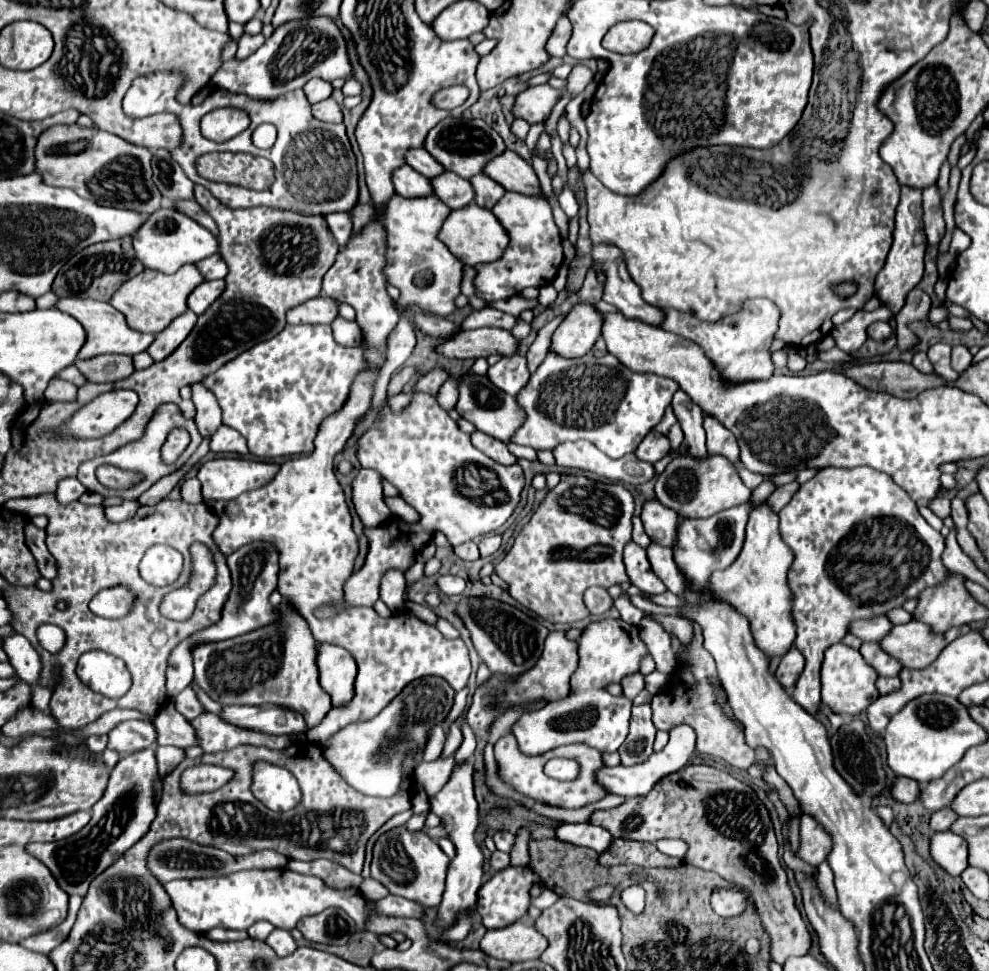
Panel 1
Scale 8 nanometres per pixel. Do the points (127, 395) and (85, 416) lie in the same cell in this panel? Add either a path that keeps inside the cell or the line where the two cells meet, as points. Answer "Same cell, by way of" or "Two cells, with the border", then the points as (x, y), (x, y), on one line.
Same cell, by way of (118, 397)

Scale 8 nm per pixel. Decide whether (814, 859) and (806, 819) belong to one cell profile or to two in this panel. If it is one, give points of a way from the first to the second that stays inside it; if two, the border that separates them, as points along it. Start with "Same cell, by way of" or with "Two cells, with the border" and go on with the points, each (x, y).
Same cell, by way of (820, 852)

